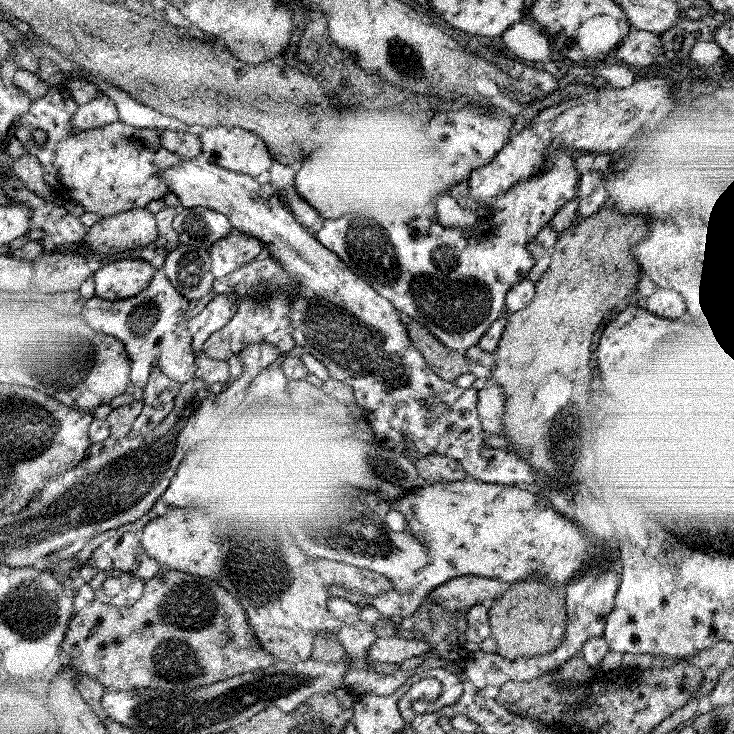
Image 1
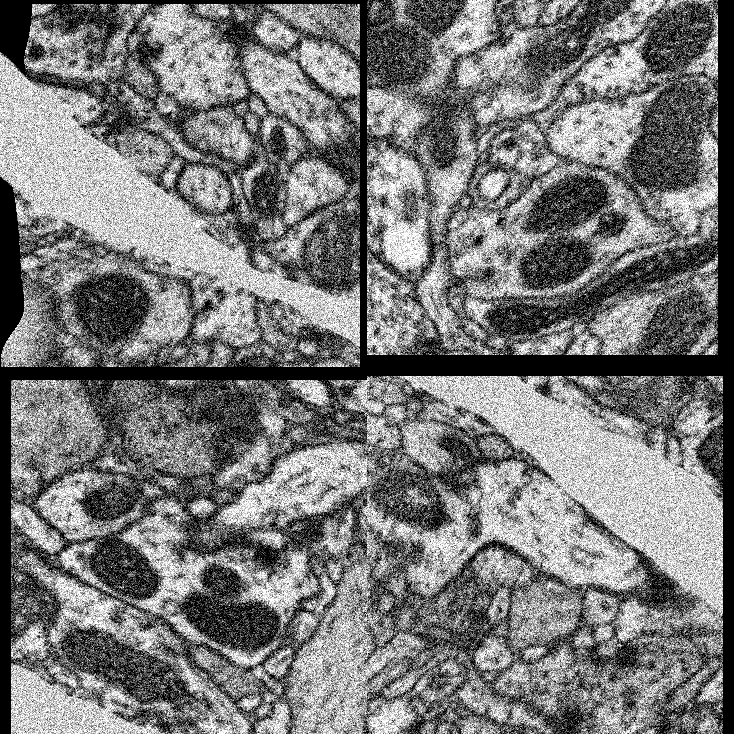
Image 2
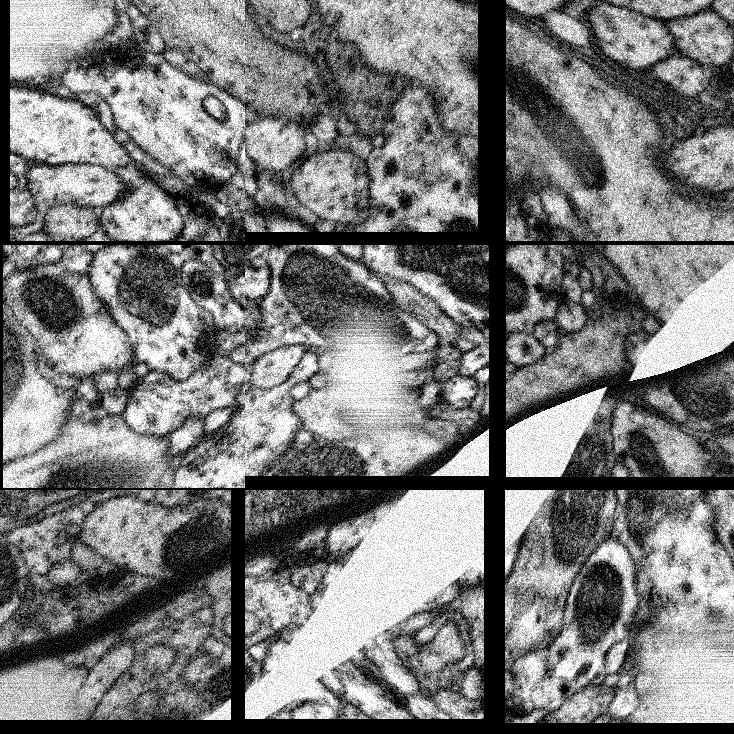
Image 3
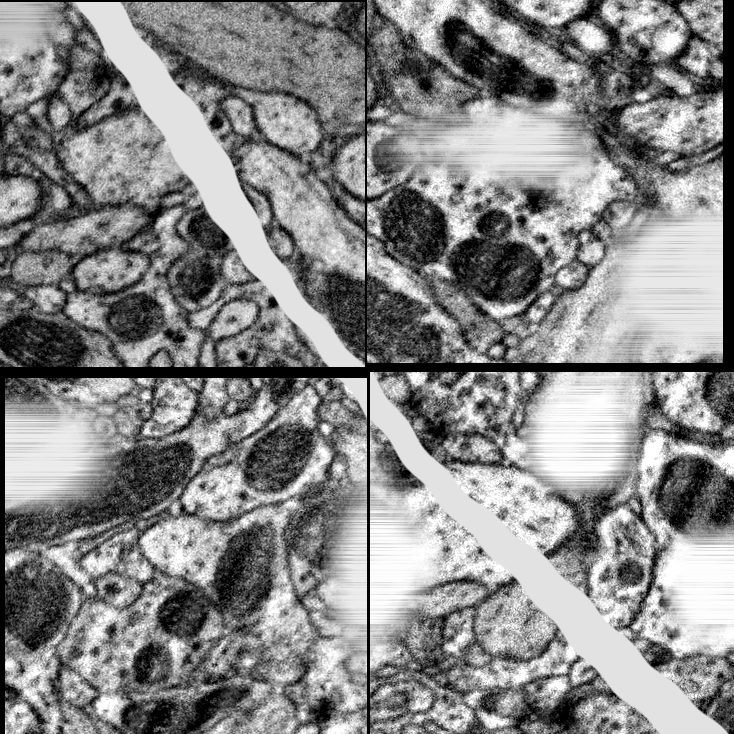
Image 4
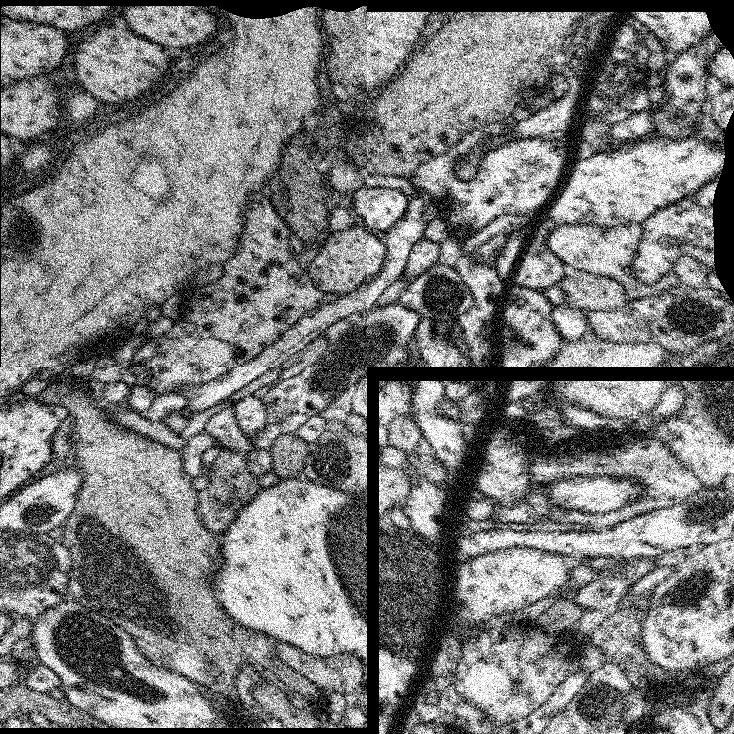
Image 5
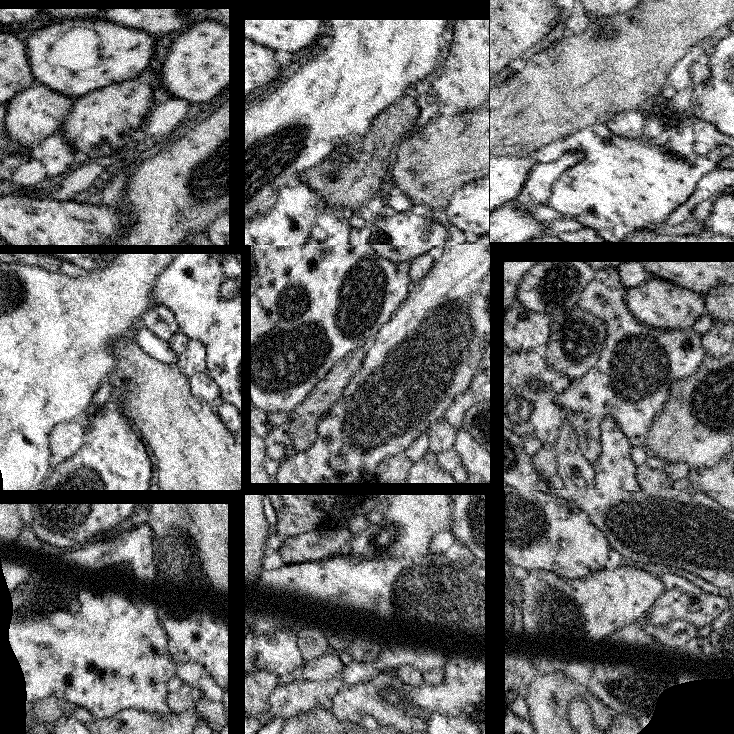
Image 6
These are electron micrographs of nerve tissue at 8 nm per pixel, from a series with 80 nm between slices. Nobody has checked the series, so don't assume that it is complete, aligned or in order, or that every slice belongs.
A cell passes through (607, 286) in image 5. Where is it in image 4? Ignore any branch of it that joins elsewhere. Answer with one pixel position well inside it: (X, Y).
(45, 268)

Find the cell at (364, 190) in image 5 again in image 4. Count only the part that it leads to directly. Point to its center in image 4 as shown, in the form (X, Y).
(285, 121)

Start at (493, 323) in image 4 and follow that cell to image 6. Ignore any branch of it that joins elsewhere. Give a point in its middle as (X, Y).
(302, 421)

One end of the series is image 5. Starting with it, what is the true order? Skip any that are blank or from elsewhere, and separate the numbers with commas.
5, 3, 6, 4, 1, 2

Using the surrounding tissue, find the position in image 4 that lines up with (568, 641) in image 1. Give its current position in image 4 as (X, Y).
(553, 654)

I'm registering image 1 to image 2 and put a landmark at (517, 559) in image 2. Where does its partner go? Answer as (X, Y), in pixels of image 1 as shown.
(488, 580)

